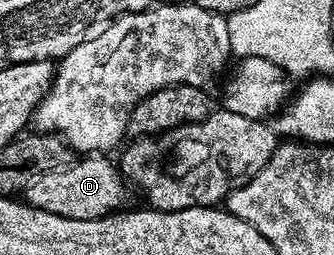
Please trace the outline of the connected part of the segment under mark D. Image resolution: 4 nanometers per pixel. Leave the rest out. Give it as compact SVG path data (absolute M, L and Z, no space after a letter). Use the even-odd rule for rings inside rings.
M84 156L68 165L34 176L22 192L23 201L34 208L66 216L70 220L94 220L103 214L115 214L125 205L129 183L120 173L115 161L107 162L104 156Z

